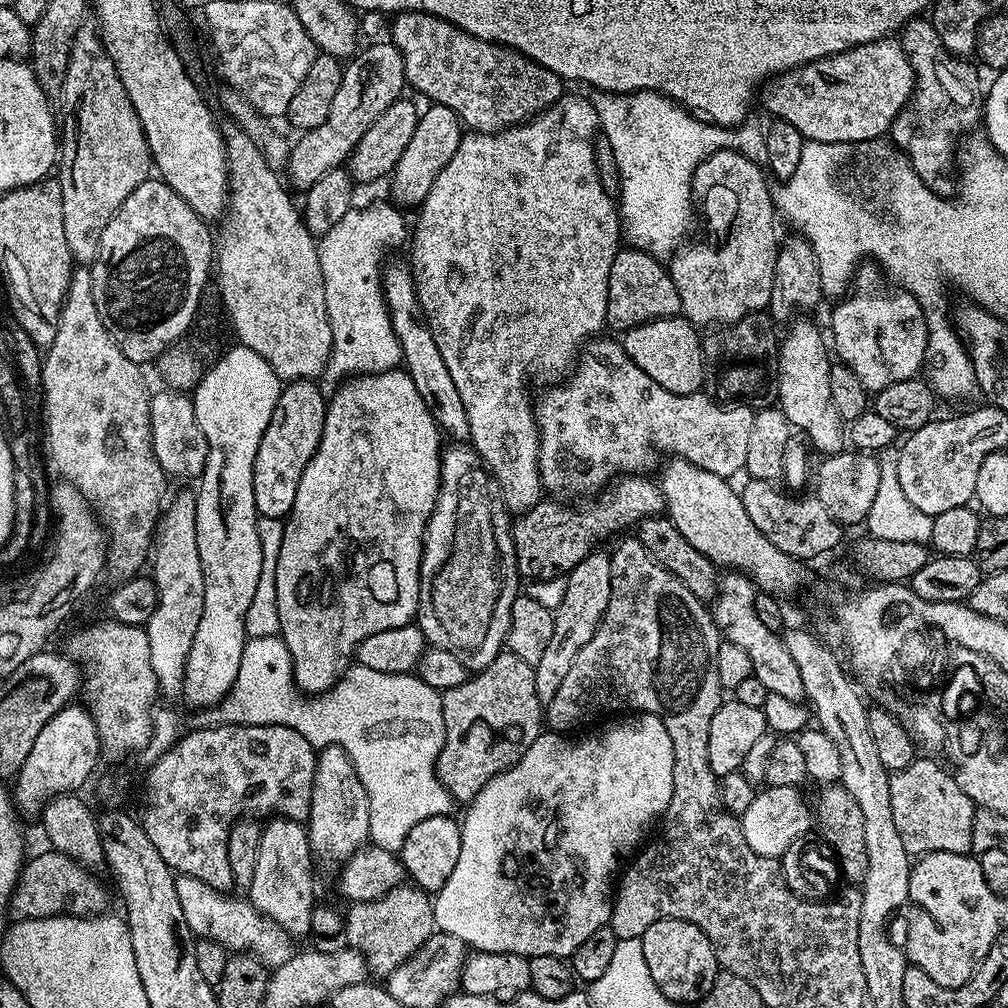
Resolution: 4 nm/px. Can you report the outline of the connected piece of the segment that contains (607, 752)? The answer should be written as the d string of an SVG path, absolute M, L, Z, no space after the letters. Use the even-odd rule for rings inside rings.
M649 712L629 716L632 716L629 720L624 720L621 724L614 725L613 728L608 728L605 732L598 733L597 736L584 736L581 740L572 740L576 738L568 734L545 731L530 746L530 750L522 754L517 764L510 766L505 772L500 772L490 782L486 782L486 786L482 786L482 790L467 805L468 813L465 814L460 824L462 850L458 850L458 862L450 878L446 878L446 886L442 886L442 890L435 893L432 900L436 928L439 931L454 934L454 938L458 938L469 949L478 952L509 952L527 957L529 955L528 944L536 940L535 932L552 932L556 928L555 922L548 920L548 912L552 912L556 920L562 919L563 916L569 920L568 928L572 931L570 944L573 949L582 946L582 942L586 942L586 938L590 938L594 930L605 927L611 921L614 899L612 872L619 873L625 867L624 859L628 855L631 857L637 851L635 848L639 846L640 839L647 834L648 827L652 823L655 825L663 817L672 797L674 786L674 746L670 742L670 734L666 734L666 726L662 718Z

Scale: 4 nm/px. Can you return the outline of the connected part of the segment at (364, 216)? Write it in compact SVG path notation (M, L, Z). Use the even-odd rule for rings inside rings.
M385 200L352 207L318 240L322 282L326 286L326 314L330 314L332 331L328 368L334 375L344 376L340 378L389 372L402 364L398 334L394 334L390 322L380 274L386 260L384 251L398 247L403 240L405 243L406 228L404 232L404 216L400 213L403 211Z

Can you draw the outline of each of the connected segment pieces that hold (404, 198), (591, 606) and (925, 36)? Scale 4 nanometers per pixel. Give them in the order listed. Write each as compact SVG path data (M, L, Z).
M429 103L427 107L421 111L414 135L410 137L406 150L402 150L402 158L398 158L390 177L391 199L400 206L423 204L426 194L430 194L430 186L434 186L434 178L438 178L438 174L442 174L442 166L446 166L446 162L458 154L460 139L466 135L458 114L450 110L450 106Z
M593 550L588 557L574 570L568 573L566 579L566 594L562 602L554 609L556 621L554 622L554 634L550 638L550 646L546 646L546 654L542 654L542 662L534 665L534 686L538 686L538 698L541 705L548 705L558 694L558 686L562 686L562 678L570 674L570 666L574 666L574 658L578 658L578 650L594 638L600 619L604 617L604 611L610 602L610 590L612 589L612 561L609 553L601 550Z
M917 18L910 21L909 24L905 24L898 39L904 47L904 53L910 58L910 66L916 75L916 88L912 92L908 104L892 123L890 140L893 140L904 151L901 152L903 159L907 160L908 165L914 170L914 174L918 174L921 182L932 192L948 198L958 188L957 177L954 174L952 177L951 172L952 163L954 166L958 160L958 145L961 143L962 137L971 133L975 129L972 127L975 124L977 127L982 120L985 93L981 91L980 80L976 77L977 65L975 63L973 63L974 65L968 64L972 62L967 59L952 56L946 50L946 46L942 44L938 30L934 30L931 19L928 18Z

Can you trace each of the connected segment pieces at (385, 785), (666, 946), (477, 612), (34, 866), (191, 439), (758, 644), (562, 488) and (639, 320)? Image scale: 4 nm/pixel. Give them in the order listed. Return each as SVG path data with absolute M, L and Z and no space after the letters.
M279 635L254 637L245 643L242 650L242 662L238 666L238 678L232 683L228 695L219 705L219 719L225 724L249 724L266 726L281 724L298 730L306 742L319 750L330 746L342 746L362 782L368 795L370 806L369 841L382 850L399 853L406 842L406 834L418 822L435 816L452 816L454 801L436 777L438 754L444 745L446 726L442 718L442 692L434 686L426 686L416 674L382 674L382 670L370 670L370 666L353 663L344 677L329 692L322 692L305 698L296 687L292 673L290 650Z
M659 920L647 928L640 937L642 954L646 954L646 966L658 982L658 990L666 994L678 1006L695 1005L714 986L718 975L716 952L710 938L698 926L685 920Z
M456 442L451 446L453 448L445 447L443 449L440 458L440 493L424 531L424 553L420 563L420 601L418 602L415 623L419 624L425 641L431 647L450 650L450 654L454 654L454 658L458 658L458 662L462 662L462 666L466 666L470 670L483 670L486 666L490 666L490 662L494 662L496 655L505 647L510 630L512 607L521 591L522 577L516 565L516 551L512 541L513 521L510 519L508 509L504 507L504 499L499 486L492 478L492 473L485 468L484 461L481 460L475 448L464 442Z
M55 850L40 852L36 857L29 859L20 869L20 877L12 887L12 896L8 900L8 916L13 921L33 920L34 918L50 918L51 916L78 916L91 918L101 915L108 904L108 892L100 880L95 880L93 873L83 868L77 860L71 860L66 854Z
M180 390L163 391L155 393L150 402L148 425L152 435L154 458L158 458L158 466L162 466L165 477L195 481L204 473L206 466L206 434L202 434L202 426L198 426L191 395Z
M744 574L732 579L736 580L728 580L725 584L723 581L711 609L713 620L720 627L721 637L734 642L734 646L742 646L742 650L750 654L752 674L758 678L758 682L762 682L762 686L766 686L768 693L782 694L782 698L803 701L802 670L798 670L798 662L790 658L790 650L786 650L783 639L777 633L771 632L754 610L754 598L758 591L756 585Z
M596 338L591 341L583 349L582 355L579 357L578 363L575 365L574 371L563 382L557 383L555 386L549 387L548 392L544 392L534 404L536 413L536 425L540 431L540 449L538 450L538 470L540 471L540 487L549 497L559 498L564 502L575 501L575 496L584 496L580 498L592 498L597 494L605 491L617 478L625 474L644 474L656 464L656 456L652 451L657 448L660 452L672 452L673 457L690 462L694 466L698 466L702 470L710 470L710 474L718 474L725 478L732 478L732 475L743 469L746 462L746 450L750 439L750 430L754 426L754 418L756 412L746 407L744 404L732 404L725 406L723 403L717 402L711 395L704 396L703 391L694 394L670 394L670 390L666 390L662 386L658 386L658 382L654 382L654 378L650 378L650 374L643 373L638 370L638 366L634 366L634 362L630 358L630 354L626 354L623 343L612 340L600 340Z
M621 247L614 258L614 266L610 266L610 282L608 283L608 319L607 327L627 330L645 324L651 320L661 320L681 315L678 290L672 281L671 271L664 268L657 257L641 248Z

